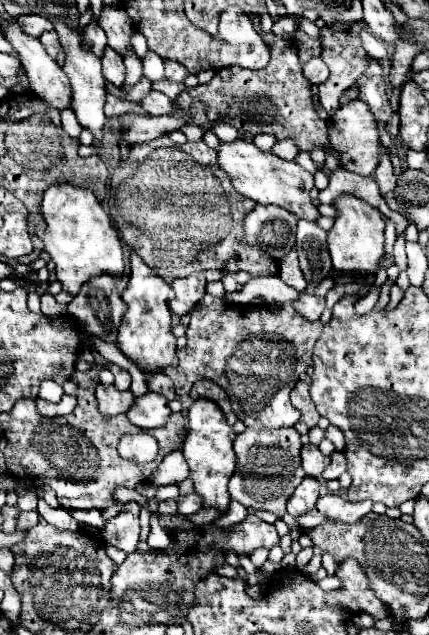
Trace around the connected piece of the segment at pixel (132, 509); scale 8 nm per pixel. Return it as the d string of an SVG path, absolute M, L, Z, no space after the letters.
M127 502L123 510L111 518L103 526L103 538L107 544L123 550L123 552L133 552L139 544L139 504L137 502Z

